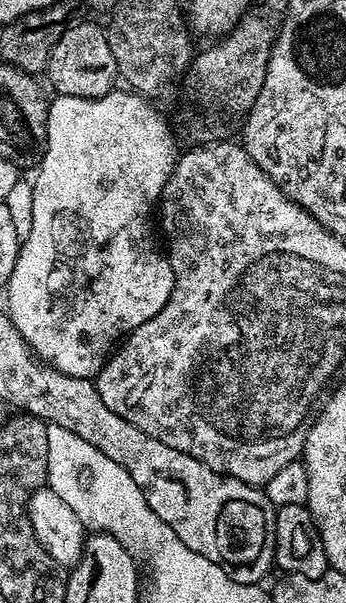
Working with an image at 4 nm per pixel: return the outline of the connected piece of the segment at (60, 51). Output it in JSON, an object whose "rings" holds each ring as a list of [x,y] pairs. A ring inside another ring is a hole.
{"rings":[[[92,21],[71,22],[60,41],[56,41],[44,75],[45,78],[50,78],[50,83],[58,95],[95,99],[115,90],[119,77],[116,57],[112,57],[106,40],[106,27]]]}

